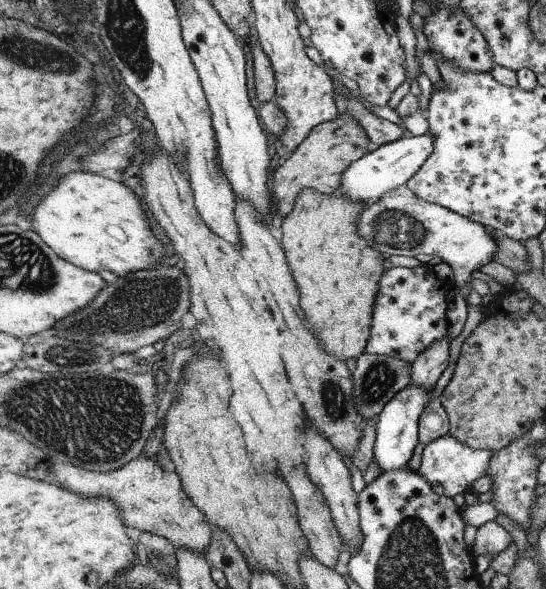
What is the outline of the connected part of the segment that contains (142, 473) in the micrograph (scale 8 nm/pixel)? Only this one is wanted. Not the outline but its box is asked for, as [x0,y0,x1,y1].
[50,455,212,554]

